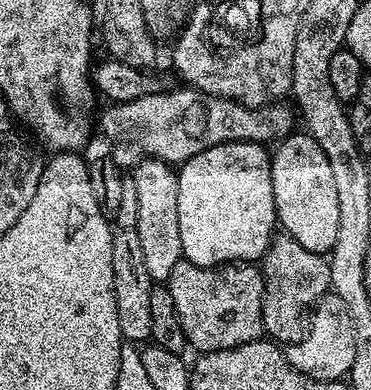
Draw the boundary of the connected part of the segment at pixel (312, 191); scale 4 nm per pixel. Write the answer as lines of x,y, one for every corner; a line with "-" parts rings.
306,133
286,136
275,149
271,155
271,176
278,226
293,236
297,245
305,245
314,255
326,256
337,241
337,188
329,157

